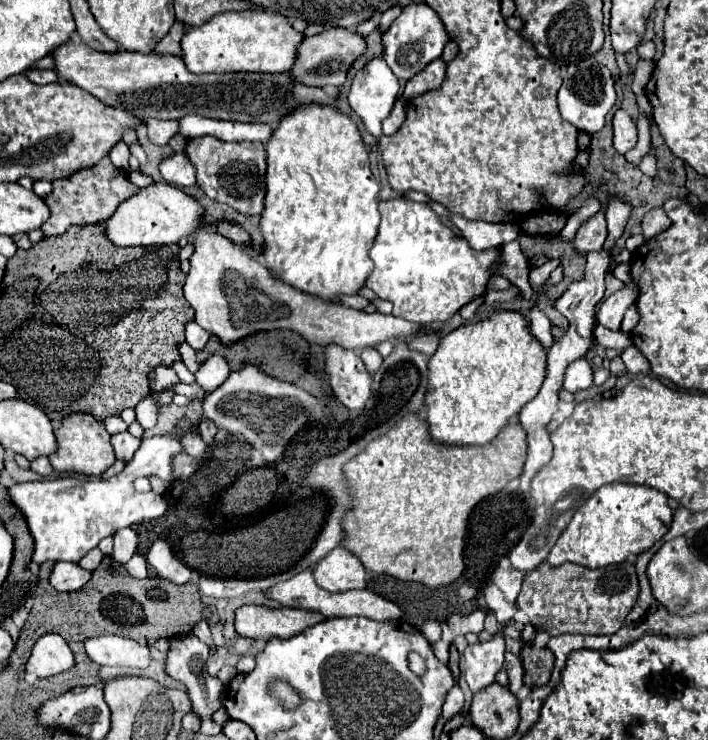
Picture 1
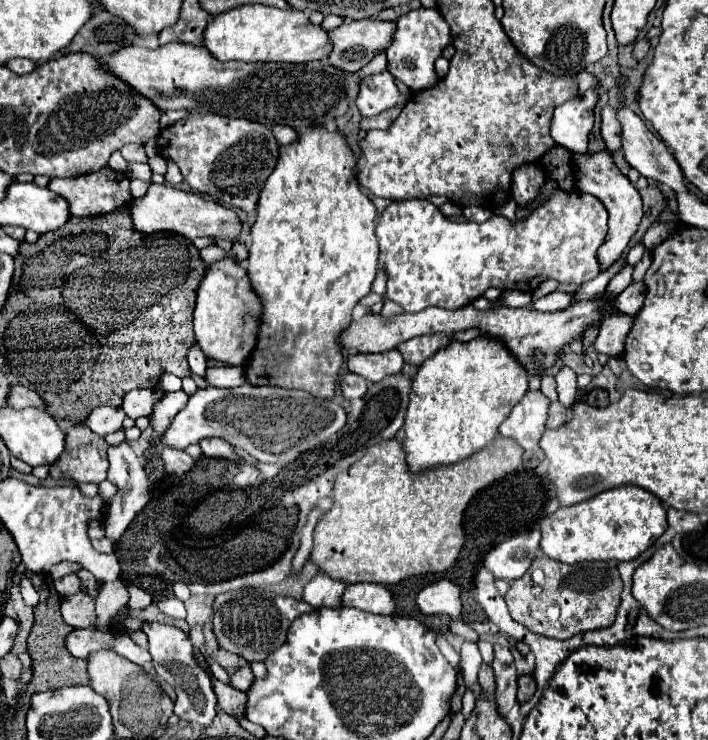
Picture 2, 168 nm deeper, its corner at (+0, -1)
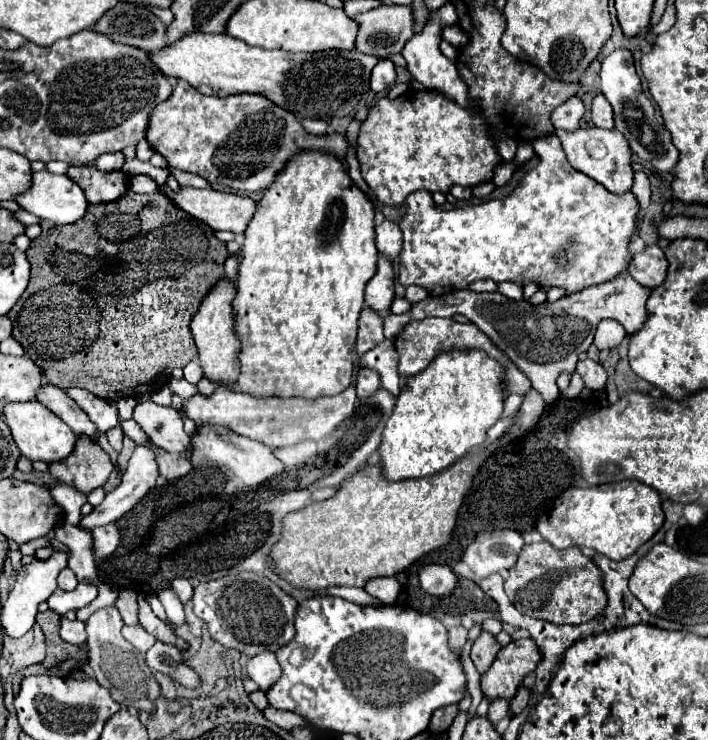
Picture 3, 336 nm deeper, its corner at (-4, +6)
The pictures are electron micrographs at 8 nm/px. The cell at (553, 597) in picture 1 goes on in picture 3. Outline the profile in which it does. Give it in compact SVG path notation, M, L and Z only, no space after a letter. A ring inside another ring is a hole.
M546 540L524 546L516 566L508 572L504 588L522 614L554 624L584 624L602 614L608 606L602 570L594 560L584 556L578 548L556 550Z

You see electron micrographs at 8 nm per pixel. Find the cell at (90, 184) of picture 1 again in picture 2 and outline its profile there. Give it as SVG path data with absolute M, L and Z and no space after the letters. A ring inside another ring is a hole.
M110 167L88 173L88 175L80 175L80 177L72 177L72 179L52 179L48 189L52 189L54 193L62 195L64 199L68 199L70 203L70 213L74 217L88 217L88 215L104 215L110 213L114 209L118 209L120 205L128 205L132 201L132 193L130 193L130 179L124 173L116 173Z

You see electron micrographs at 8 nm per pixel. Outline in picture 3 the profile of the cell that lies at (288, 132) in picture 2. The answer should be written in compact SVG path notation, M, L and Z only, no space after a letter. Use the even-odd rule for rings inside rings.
M302 120L302 126L304 126L304 130L306 132L310 132L310 134L316 134L316 136L322 136L324 134L324 130L326 130L326 122L322 122L322 120Z

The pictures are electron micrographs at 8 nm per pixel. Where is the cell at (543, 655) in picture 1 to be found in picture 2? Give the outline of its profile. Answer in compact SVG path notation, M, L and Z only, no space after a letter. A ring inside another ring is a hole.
M532 675L518 679L518 703L528 701L534 695L534 691L536 691L536 681Z

